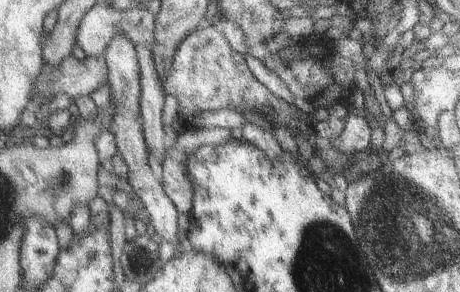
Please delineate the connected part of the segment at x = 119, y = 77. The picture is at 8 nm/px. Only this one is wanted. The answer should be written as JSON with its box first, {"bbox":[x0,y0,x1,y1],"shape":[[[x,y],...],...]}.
{"bbox":[102,35,177,242],"shape":[[[115,35],[103,49],[102,57],[106,64],[106,83],[109,87],[112,117],[107,130],[113,135],[116,154],[121,156],[128,168],[127,181],[133,192],[138,196],[148,222],[161,240],[172,242],[176,235],[177,211],[169,197],[164,193],[161,183],[153,177],[153,172],[147,163],[148,150],[144,143],[144,136],[140,125],[139,95],[140,80],[139,67],[134,46],[123,36]]]}

